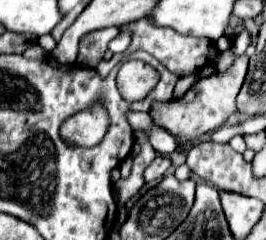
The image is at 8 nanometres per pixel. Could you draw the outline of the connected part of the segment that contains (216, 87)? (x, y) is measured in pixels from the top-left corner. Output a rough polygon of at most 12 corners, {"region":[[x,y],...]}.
{"region":[[248,57],[200,77],[184,97],[154,101],[150,117],[180,145],[236,113]]}

